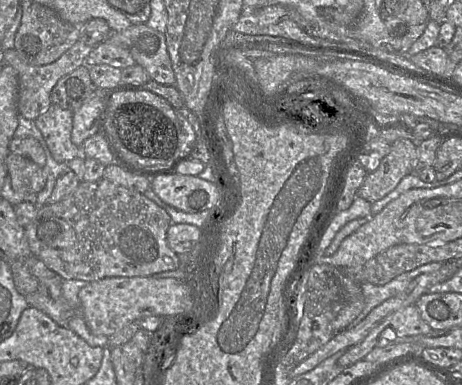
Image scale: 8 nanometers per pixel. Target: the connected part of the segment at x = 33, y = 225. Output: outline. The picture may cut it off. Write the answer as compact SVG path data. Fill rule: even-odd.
M106 178L82 181L70 195L59 202L37 209L35 218L24 228L32 255L39 258L63 280L76 279L88 283L107 277L152 276L177 270L178 254L168 245L166 232L173 224L169 214L144 194L120 186Z

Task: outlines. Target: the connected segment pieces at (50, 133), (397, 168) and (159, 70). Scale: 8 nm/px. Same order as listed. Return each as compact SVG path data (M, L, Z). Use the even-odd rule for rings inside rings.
M55 104L39 115L35 124L41 131L52 157L61 163L68 163L82 155L81 147L71 140L73 112Z
M410 139L392 143L377 169L367 173L357 196L372 204L393 191L406 175L415 171L417 144Z
M135 24L123 31L112 32L106 40L128 49L135 63L146 70L150 80L162 85L175 85L164 33L146 24Z

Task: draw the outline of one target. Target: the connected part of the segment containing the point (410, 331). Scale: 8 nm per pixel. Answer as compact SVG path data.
M415 304L387 316L358 344L348 348L338 360L342 367L349 367L375 347L385 347L399 342L400 337L427 334L433 330L421 317Z

